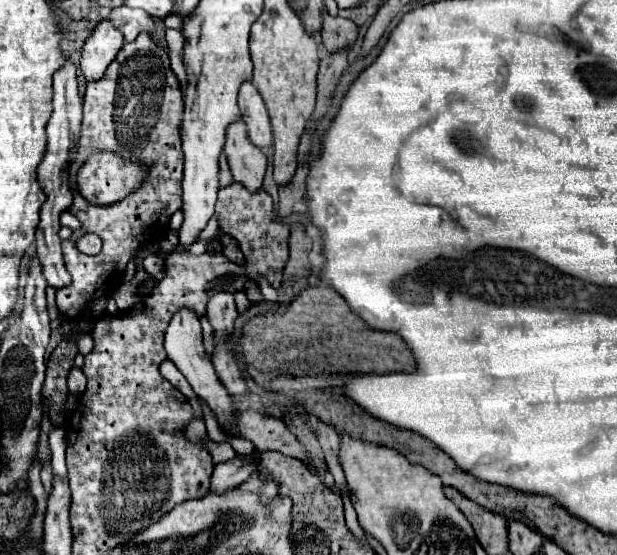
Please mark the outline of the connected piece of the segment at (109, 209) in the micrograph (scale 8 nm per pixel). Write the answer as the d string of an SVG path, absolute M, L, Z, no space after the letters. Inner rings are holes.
M139 35L139 39L125 43L113 63L99 81L87 83L83 99L83 129L79 139L77 159L71 165L71 179L77 169L97 151L111 151L123 159L139 159L151 171L141 187L113 205L93 205L75 189L71 213L81 221L81 229L63 241L65 267L73 277L69 287L57 291L59 313L73 319L93 299L103 295L107 285L127 267L131 255L151 239L167 233L171 215L181 209L181 179L183 179L183 151L179 123L183 113L183 95L179 79L175 77L169 55L159 47L153 35ZM85 233L97 233L103 241L99 255L83 255L75 249L75 241Z

